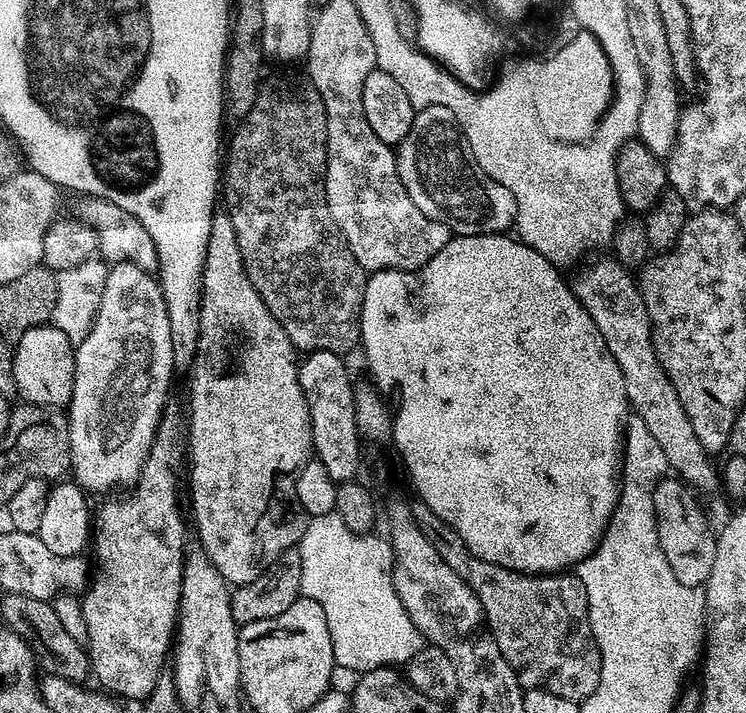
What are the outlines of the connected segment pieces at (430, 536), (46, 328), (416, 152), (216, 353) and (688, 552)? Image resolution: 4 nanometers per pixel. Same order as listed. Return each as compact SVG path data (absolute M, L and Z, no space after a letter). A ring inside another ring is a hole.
M417 503L414 519L418 527L424 531L426 538L442 554L442 562L462 578L474 590L474 594L484 607L484 622L492 631L494 642L498 642L498 650L510 662L514 674L518 678L520 687L529 689L543 689L540 680L597 680L596 672L602 672L602 658L600 651L592 637L592 626L588 623L588 599L582 582L575 574L541 574L529 576L526 572L511 572L497 564L491 564L478 559L472 551L462 542L462 538L445 524L437 513L433 512L427 504Z
M55 323L39 324L34 330L26 330L26 334L22 334L22 338L15 341L10 353L14 382L21 401L37 404L43 408L60 408L61 406L67 406L72 401L76 349L72 340L66 338L66 334L62 334L62 330L58 330Z
M430 106L417 111L410 126L410 134L395 149L398 178L406 186L406 194L430 218L445 224L450 214L458 218L474 218L482 228L492 228L497 234L504 234L516 222L516 203L514 194L506 190L494 178L490 178L478 166L476 153L460 127L456 116L446 106ZM472 208L472 216L468 216Z
M216 210L216 211L213 211L213 214L212 214L212 225L211 225L211 226L210 226L210 238L209 238L209 239L208 239L208 241L207 241L207 242L206 242L206 258L205 258L205 259L204 259L204 275L203 275L203 276L201 276L201 278L200 278L200 302L199 302L199 305L198 305L198 335L197 335L197 338L196 338L196 340L195 340L195 343L194 343L194 349L196 349L196 358L195 358L195 357L194 357L194 359L193 359L193 360L192 360L192 361L191 361L191 369L190 369L190 377L191 377L191 376L192 376L192 417L191 417L191 416L190 416L190 415L189 415L189 416L188 416L188 417L187 417L187 420L186 420L186 452L187 452L187 455L188 455L188 456L189 456L189 457L190 457L190 464L191 464L191 460L192 460L192 516L193 516L193 518L194 518L194 519L196 519L196 532L197 532L197 534L198 534L198 535L200 535L200 539L198 539L198 540L199 540L199 543L200 543L200 544L201 544L201 545L202 545L202 547L203 547L203 550L204 550L204 552L205 552L205 554L206 554L206 555L207 555L207 556L208 556L208 558L209 558L209 560L210 560L210 562L211 562L211 563L212 563L212 564L213 564L213 565L214 565L214 567L216 567L216 568L217 568L217 570L218 570L218 574L220 574L220 575L221 575L221 576L222 576L222 578L224 578L224 579L225 579L225 580L227 580L227 582L228 582L228 584L229 584L229 585L232 585L232 586L239 586L239 585L244 585L244 584L248 584L248 583L252 583L252 582L254 582L254 581L255 581L255 580L256 580L256 579L258 579L258 578L259 578L259 577L260 577L260 576L261 576L261 575L263 575L263 573L264 573L264 572L266 572L266 571L268 571L268 569L269 569L269 568L271 568L271 567L272 567L272 566L273 566L273 565L274 565L274 564L276 564L276 563L277 563L277 561L279 561L279 560L280 560L280 559L281 559L281 557L283 557L283 556L284 556L284 555L285 555L285 553L287 553L287 552L288 552L288 551L289 551L289 550L292 550L292 549L295 549L295 548L296 548L296 547L297 547L297 545L299 545L299 543L300 543L300 540L301 540L301 538L302 538L302 537L303 537L303 536L304 536L304 529L305 529L305 527L306 527L306 524L305 524L305 521L304 521L304 520L303 520L303 519L302 519L302 520L301 520L301 521L300 521L300 520L299 520L299 518L298 518L298 517L296 517L296 516L295 516L295 514L294 514L294 513L292 513L292 508L293 508L293 509L294 509L294 497L296 497L296 495L297 495L297 494L298 494L298 478L299 478L299 477L300 477L300 476L301 476L301 472L302 472L302 470L303 470L303 469L304 469L304 467L305 467L305 466L307 466L307 465L308 465L308 461L309 461L309 460L311 460L311 459L313 459L313 456L314 456L314 449L313 449L313 447L312 447L312 423L311 423L311 422L310 422L310 410L309 410L309 409L308 409L308 407L307 407L307 406L306 406L306 398L305 398L305 397L304 397L304 395L303 395L303 394L302 394L302 386L301 386L301 385L300 385L300 370L299 370L299 367L298 367L298 352L297 352L297 349L295 349L295 348L293 348L293 346L292 346L292 343L291 343L291 342L290 342L290 338L289 338L289 337L288 337L288 335L287 335L287 334L286 334L286 330L282 330L282 326L281 326L281 325L280 325L280 323L279 323L279 322L278 322L278 321L276 321L276 319L275 319L275 318L274 318L274 314L270 314L270 310L269 310L269 309L268 309L268 307L267 307L267 306L266 306L266 302L262 302L262 298L261 298L261 297L260 297L260 295L259 295L259 294L258 294L258 290L254 290L254 286L253 286L253 285L252 285L252 283L251 283L251 282L250 282L250 278L249 278L249 277L248 277L248 275L247 275L247 274L246 274L246 270L245 270L245 269L244 269L244 263L243 263L243 262L242 262L242 250L238 250L238 234L234 234L234 222L233 222L233 221L232 221L232 219L231 219L231 218L230 218L230 214L229 214L229 213L228 213L228 211L227 211L227 210Z
M665 478L658 482L654 490L654 510L656 511L656 529L662 554L674 570L674 578L682 586L698 588L707 585L710 570L714 567L716 532L708 525L704 512L700 509L697 493L679 478Z

